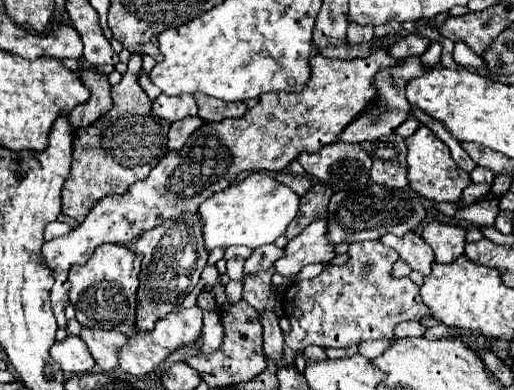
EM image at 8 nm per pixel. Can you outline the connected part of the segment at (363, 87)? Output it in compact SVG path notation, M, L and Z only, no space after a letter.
M375 44L369 58L329 60L321 54L311 56L311 76L301 92L263 94L245 116L203 124L179 152L167 152L143 182L135 182L121 196L115 194L103 198L87 214L85 222L73 228L71 234L45 242L43 260L55 276L55 284L51 288L51 308L59 328L67 328L67 272L71 266L85 264L93 250L101 244L133 242L143 232L169 218L179 218L183 212L195 212L213 192L221 192L231 186L243 170L279 172L301 152L315 152L325 144L337 142L337 134L361 110L365 110L369 100L373 100L373 76L393 64L397 64L397 60L387 56L387 48L383 44Z

